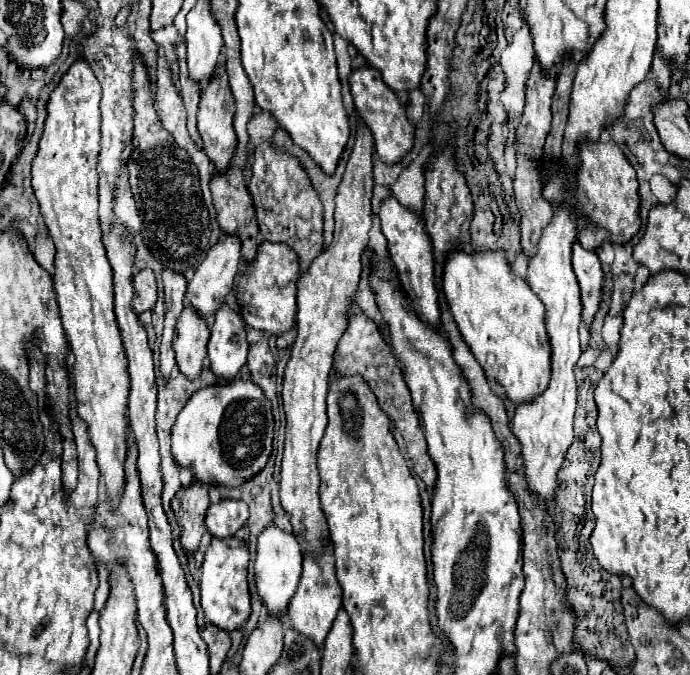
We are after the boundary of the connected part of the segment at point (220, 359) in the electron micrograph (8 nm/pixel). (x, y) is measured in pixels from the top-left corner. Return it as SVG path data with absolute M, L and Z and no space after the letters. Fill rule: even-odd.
M224 304L224 308L216 312L216 322L210 330L210 368L220 378L232 378L246 364L246 354L246 322L234 306Z

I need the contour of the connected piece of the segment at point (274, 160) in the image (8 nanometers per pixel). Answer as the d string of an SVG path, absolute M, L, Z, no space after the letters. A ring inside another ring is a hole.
M262 144L256 148L256 162L252 166L254 176L250 178L248 190L254 200L260 234L268 242L282 242L292 246L298 256L298 264L302 272L308 272L312 260L322 252L322 204L318 194L310 186L308 174L286 152L272 148L270 144Z

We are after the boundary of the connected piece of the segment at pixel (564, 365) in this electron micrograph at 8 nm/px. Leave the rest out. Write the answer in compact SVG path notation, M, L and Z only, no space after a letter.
M554 202L554 216L550 224L542 230L542 238L538 242L536 254L528 262L526 284L546 306L546 328L552 344L552 378L542 396L532 402L526 402L516 408L512 434L518 438L524 460L524 476L528 482L528 492L534 494L540 502L550 502L554 498L554 490L558 486L556 474L564 462L566 450L574 442L574 410L576 410L576 380L574 366L580 358L580 288L576 276L572 272L572 246L576 242L576 220L572 218L572 204Z

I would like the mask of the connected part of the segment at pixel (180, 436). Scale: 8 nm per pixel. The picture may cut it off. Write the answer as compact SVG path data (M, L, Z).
M234 378L228 384L206 386L204 390L196 390L192 398L186 402L184 410L178 414L172 426L172 454L178 466L186 466L194 472L194 478L208 486L240 486L248 478L256 476L268 462L272 452L272 432L274 418L270 400L264 396L262 388L252 380Z

